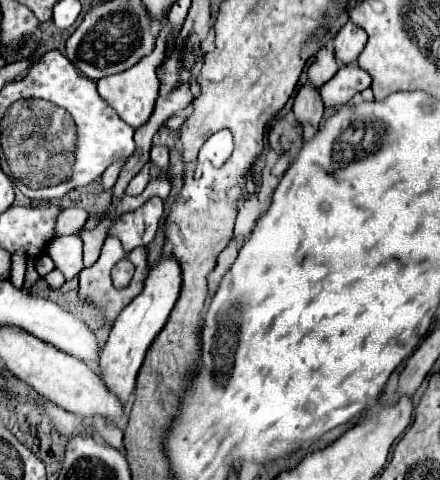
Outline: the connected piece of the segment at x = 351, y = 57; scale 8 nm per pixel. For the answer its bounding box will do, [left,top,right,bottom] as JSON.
[334,21,366,63]

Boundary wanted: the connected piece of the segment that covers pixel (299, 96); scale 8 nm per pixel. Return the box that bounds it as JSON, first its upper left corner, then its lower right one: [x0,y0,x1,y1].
[292,83,324,127]

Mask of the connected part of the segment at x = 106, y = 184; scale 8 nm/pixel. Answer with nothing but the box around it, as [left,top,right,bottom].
[102,163,122,191]

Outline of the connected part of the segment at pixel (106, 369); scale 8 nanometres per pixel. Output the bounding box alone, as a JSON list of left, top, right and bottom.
[100,255,182,403]

